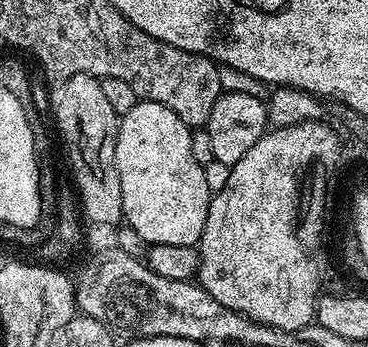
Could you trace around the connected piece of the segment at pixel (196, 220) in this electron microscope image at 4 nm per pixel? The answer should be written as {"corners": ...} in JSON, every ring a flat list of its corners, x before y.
{"corners":[[138,101,133,107,133,111,122,114,119,122,119,134,117,135,117,171,121,179,121,203,123,204,123,215,126,224,131,224,131,229,140,237,141,240,147,241,148,246,157,244,177,243,178,245,194,245,198,246,201,235,205,231,205,219,209,215,209,203,212,194,209,191,209,183,205,183,205,171,201,163,193,159,192,130,177,116,173,111,169,111,169,107,165,107,161,103,153,103,152,101]]}

